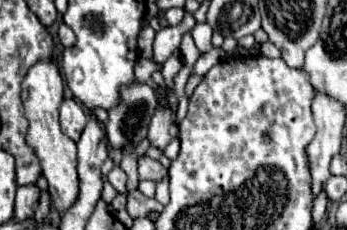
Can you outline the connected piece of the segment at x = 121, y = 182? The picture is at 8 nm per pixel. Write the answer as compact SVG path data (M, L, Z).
M115 166L115 168L107 174L107 178L109 178L109 182L113 184L113 188L115 188L117 192L127 192L127 190L125 190L125 180L127 180L127 174L125 174L119 166Z

